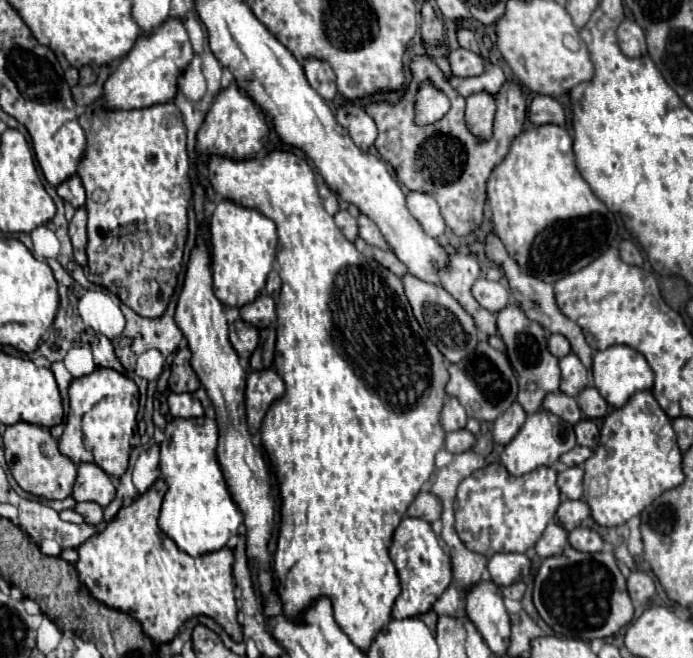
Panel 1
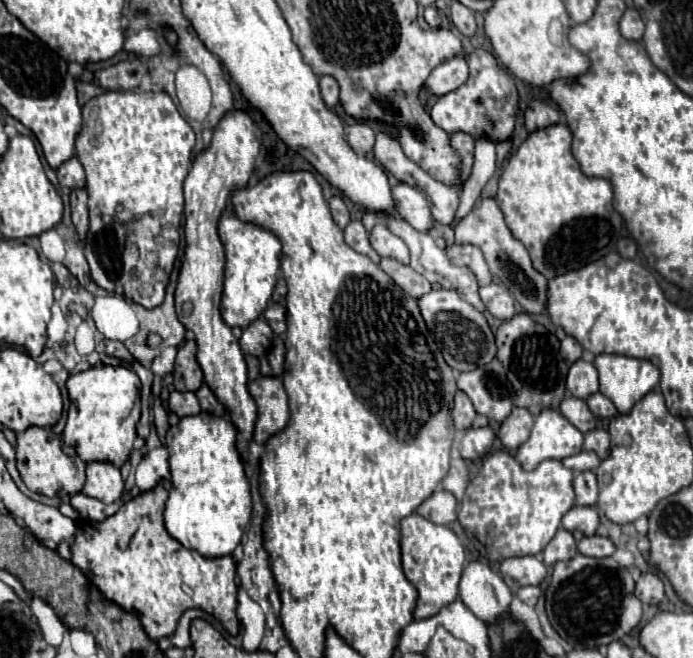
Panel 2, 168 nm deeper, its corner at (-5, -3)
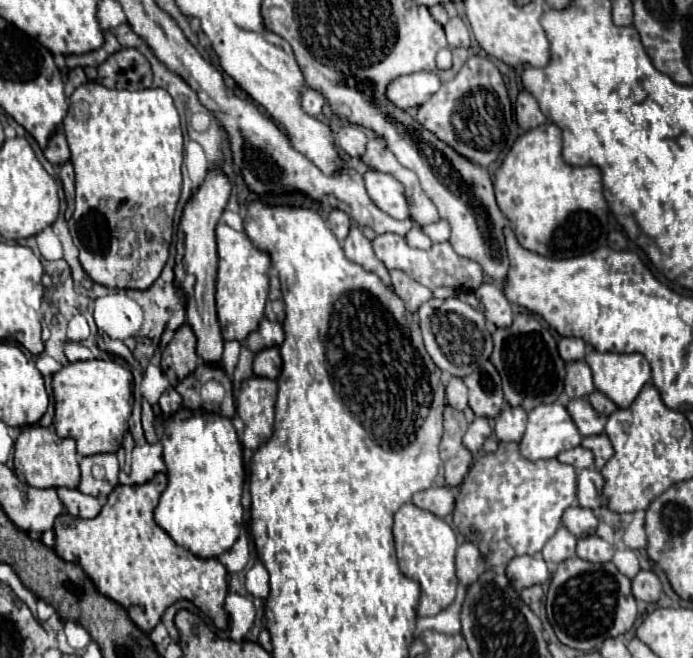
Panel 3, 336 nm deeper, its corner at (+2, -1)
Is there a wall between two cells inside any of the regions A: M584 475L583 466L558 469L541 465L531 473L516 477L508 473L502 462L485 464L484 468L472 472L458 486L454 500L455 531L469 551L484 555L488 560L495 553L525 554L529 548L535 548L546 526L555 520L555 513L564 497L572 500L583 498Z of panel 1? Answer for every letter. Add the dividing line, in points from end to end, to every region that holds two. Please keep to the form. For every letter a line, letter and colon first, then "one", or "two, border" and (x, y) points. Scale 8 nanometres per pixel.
A: two, border (558, 469), (556, 484), (563, 497)

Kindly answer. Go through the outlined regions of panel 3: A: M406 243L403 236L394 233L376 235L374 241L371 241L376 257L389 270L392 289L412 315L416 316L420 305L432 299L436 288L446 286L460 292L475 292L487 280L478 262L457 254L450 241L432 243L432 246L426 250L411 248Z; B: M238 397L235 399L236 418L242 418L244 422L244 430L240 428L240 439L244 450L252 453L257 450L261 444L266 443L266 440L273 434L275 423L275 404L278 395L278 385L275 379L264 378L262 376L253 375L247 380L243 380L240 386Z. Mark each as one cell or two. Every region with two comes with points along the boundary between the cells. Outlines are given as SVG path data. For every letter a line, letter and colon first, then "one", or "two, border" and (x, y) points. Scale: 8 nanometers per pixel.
A: two, border (389, 271), (392, 269), (404, 271), (413, 279), (433, 290)
B: one

